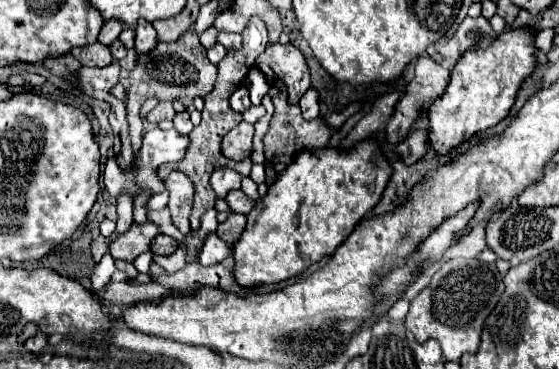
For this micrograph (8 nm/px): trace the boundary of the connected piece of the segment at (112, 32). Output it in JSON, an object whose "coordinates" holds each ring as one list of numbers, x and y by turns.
{"coordinates":[[114,19,104,21,104,27,102,27,100,35,98,35,98,41,104,43,104,45,110,45,114,39,118,39,122,29,124,29,124,25,120,21,114,21]]}

